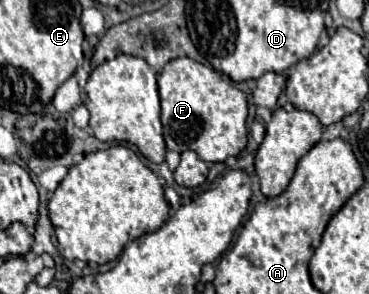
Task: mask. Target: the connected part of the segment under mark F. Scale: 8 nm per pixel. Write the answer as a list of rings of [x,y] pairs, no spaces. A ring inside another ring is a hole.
[[[178,57],[160,71],[158,91],[168,149],[178,153],[190,149],[206,163],[226,161],[226,157],[244,151],[248,141],[246,93],[221,73],[190,57]]]

